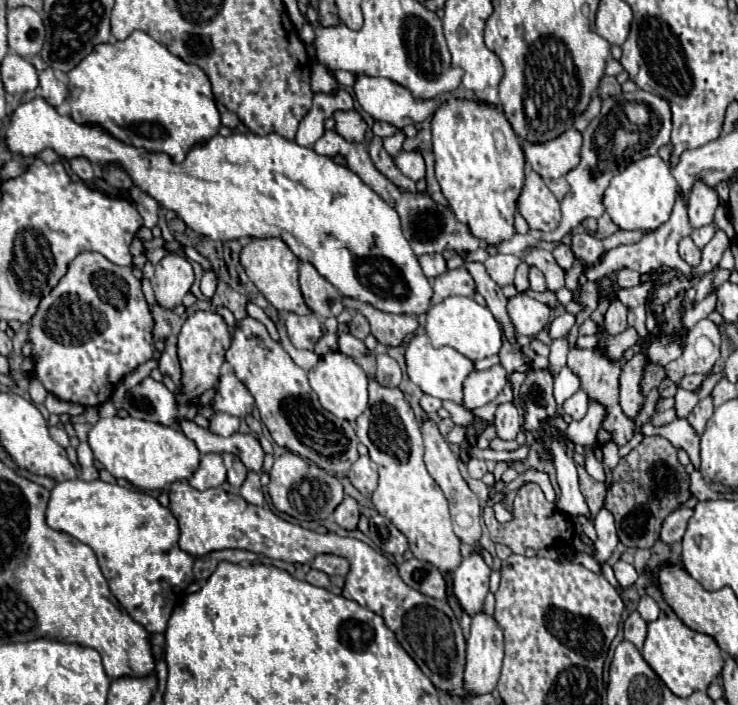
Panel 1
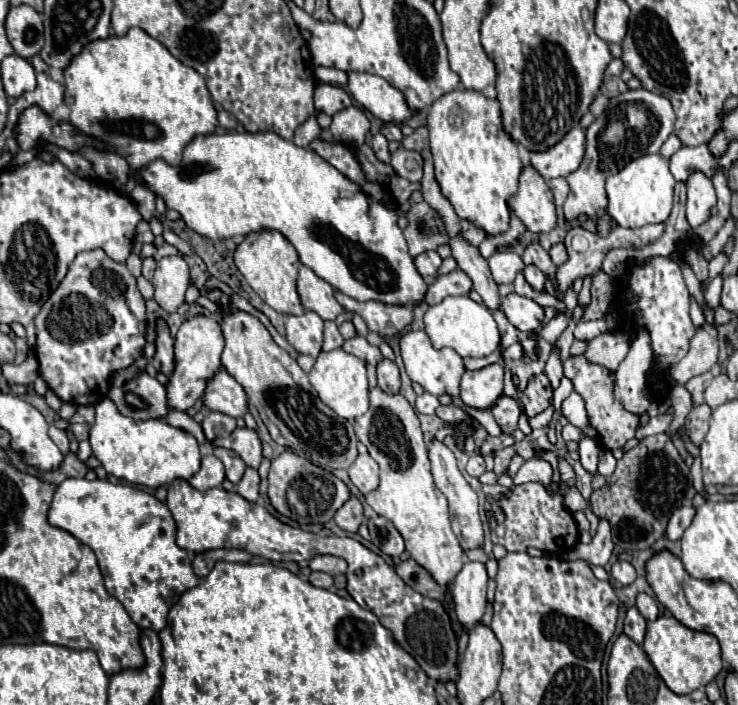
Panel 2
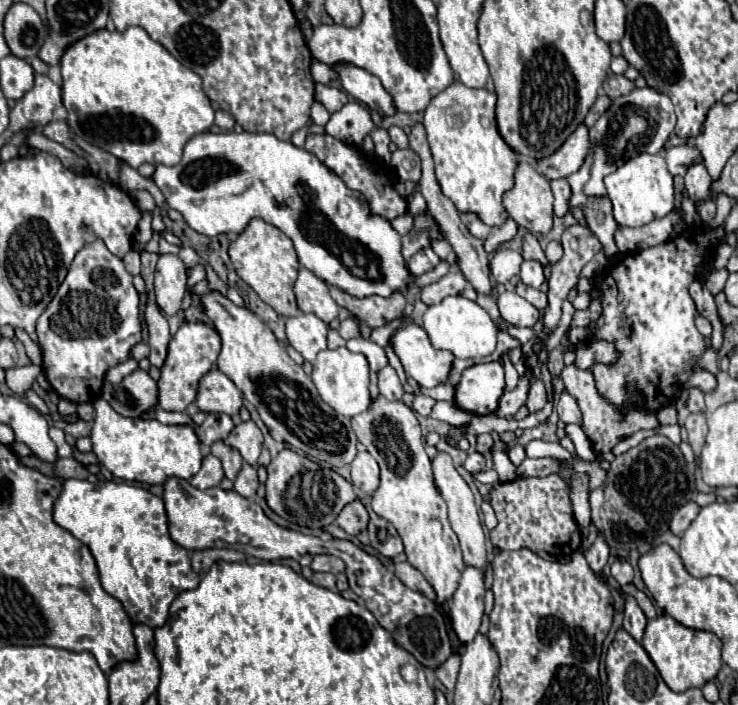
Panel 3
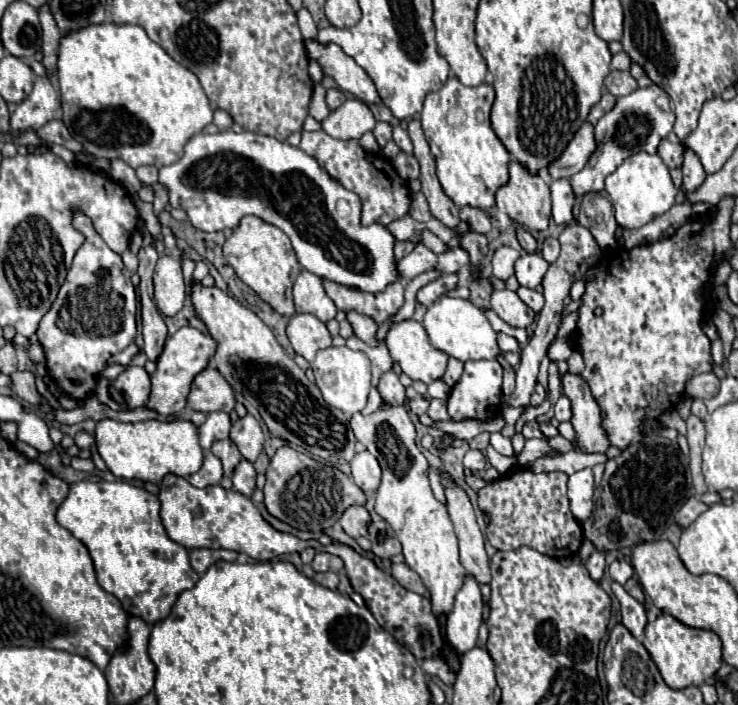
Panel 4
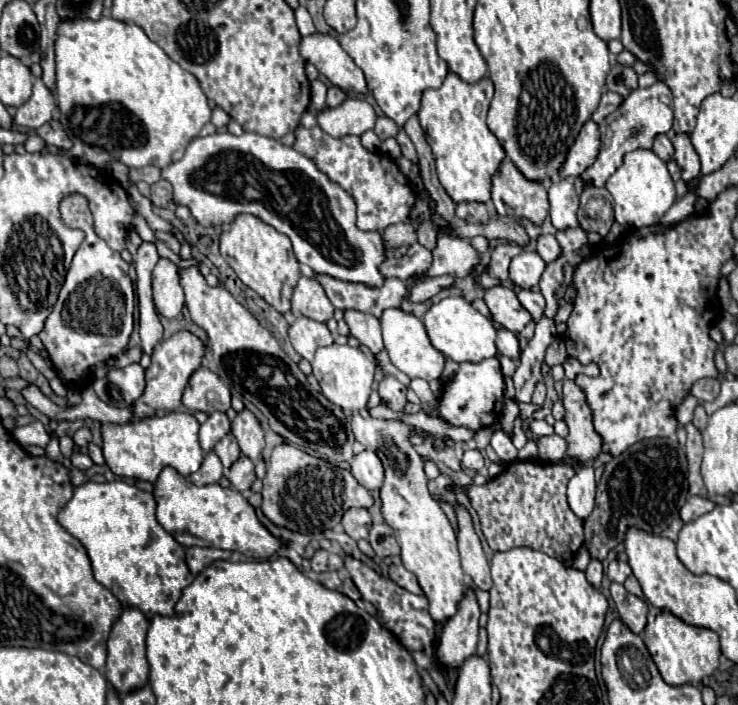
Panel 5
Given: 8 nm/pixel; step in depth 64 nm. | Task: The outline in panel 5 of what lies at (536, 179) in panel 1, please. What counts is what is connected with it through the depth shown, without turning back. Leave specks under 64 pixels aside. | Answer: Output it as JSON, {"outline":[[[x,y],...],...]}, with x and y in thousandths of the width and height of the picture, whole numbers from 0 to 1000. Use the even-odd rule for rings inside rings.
{"outline":[[[691,224],[680,230],[678,244],[667,252],[667,287],[678,304],[710,309],[724,321],[734,321],[745,298],[740,267],[715,255]]]}

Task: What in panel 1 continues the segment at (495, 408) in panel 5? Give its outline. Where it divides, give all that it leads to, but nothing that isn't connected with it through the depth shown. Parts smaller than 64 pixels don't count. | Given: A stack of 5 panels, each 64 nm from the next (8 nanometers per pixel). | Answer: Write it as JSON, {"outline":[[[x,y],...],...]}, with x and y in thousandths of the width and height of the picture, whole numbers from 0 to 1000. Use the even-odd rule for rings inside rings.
{"outline":[[[672,516],[656,528],[640,528],[629,542],[629,579],[642,582],[667,570],[686,545],[686,525]]]}

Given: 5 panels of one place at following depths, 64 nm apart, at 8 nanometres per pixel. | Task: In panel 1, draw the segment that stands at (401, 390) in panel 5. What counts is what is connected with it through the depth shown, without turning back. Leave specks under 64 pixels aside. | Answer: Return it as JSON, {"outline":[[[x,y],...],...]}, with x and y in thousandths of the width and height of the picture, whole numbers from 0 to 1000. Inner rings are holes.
{"outline":[[[512,502],[509,505],[509,539],[520,548],[539,548],[545,539],[545,528],[542,519],[534,508],[528,508],[526,502]]]}

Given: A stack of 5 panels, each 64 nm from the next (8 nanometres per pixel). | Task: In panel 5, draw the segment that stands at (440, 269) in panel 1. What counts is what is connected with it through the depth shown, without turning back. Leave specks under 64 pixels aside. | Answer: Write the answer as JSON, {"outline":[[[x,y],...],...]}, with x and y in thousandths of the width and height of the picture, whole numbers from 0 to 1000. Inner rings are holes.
{"outline":[[[564,343],[556,349],[553,360],[545,363],[542,369],[526,360],[526,369],[515,377],[515,383],[520,386],[520,391],[534,391],[550,400],[558,391],[575,389],[583,380],[583,374],[585,374],[585,357]]]}

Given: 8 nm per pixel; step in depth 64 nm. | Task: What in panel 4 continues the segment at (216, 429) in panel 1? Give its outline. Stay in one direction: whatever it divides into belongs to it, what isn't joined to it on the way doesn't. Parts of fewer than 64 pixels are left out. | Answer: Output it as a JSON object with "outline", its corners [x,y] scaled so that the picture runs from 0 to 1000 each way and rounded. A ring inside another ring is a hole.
{"outline":[[[285,584],[279,599],[268,607],[271,633],[285,635],[293,624],[306,624],[312,616],[312,590],[306,584]]]}

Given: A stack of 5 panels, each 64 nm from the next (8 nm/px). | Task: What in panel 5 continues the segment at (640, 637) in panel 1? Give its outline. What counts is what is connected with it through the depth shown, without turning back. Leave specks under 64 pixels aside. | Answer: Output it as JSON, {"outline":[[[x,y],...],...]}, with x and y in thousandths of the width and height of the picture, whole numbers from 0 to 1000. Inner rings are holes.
{"outline":[[[829,826],[827,831],[827,843],[835,854],[835,862],[840,868],[840,879],[859,896],[867,899],[877,885],[878,860],[870,848],[848,840],[848,834],[843,828]]]}

